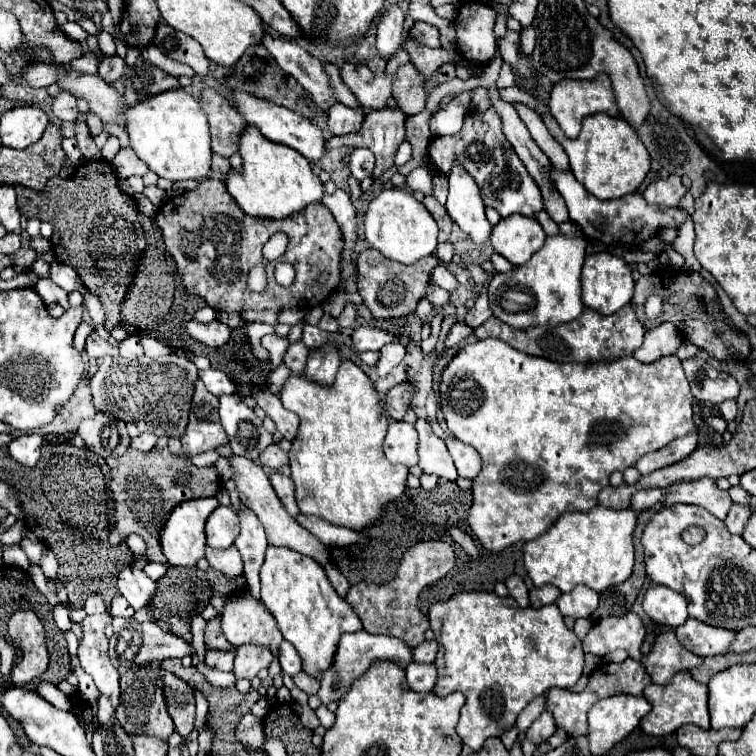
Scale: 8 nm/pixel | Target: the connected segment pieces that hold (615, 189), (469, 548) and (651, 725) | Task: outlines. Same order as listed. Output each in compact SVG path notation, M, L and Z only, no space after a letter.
M544 107L538 113L548 127L550 135L564 147L570 159L570 169L574 177L586 187L590 195L594 195L600 201L610 201L610 199L620 199L628 193L634 193L642 187L648 171L650 171L650 155L640 141L638 133L630 123L626 123L622 117L610 117L606 113L596 113L588 115L582 121L582 131L576 139L568 139L558 123L552 119L548 107Z
M452 527L447 532L470 557L478 557L478 545L476 545L476 541L468 533L460 531L458 527Z
M678 671L678 675L674 675L674 679L670 679L670 683L666 683L666 685L650 683L644 691L644 699L652 705L652 711L640 723L640 729L646 735L656 735L656 737L670 735L686 723L698 725L704 731L710 729L710 713L708 713L708 705L706 705L708 703L706 685L694 681L688 671Z

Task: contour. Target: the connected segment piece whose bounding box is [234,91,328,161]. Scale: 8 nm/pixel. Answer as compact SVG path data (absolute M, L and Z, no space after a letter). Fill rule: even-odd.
M244 91L234 93L234 103L236 103L236 109L244 115L246 123L256 125L266 139L270 139L274 143L288 145L288 147L296 149L298 153L302 153L306 159L314 159L314 161L320 161L328 153L322 129L318 129L310 119L306 119L306 117L286 109L286 107L278 107L278 105L274 105L270 101L258 99L254 95L246 95Z

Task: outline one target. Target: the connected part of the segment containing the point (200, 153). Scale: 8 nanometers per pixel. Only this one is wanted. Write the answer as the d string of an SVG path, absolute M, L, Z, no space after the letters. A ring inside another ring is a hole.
M170 89L162 95L154 95L142 103L136 103L134 107L126 107L124 117L130 147L158 177L172 181L202 181L208 177L212 157L210 131L208 119L196 97L184 89Z

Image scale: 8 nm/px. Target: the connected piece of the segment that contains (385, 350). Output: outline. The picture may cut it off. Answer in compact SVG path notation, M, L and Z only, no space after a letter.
M390 343L390 345L382 347L382 351L380 351L380 361L376 363L378 375L380 375L380 377L386 377L386 375L390 373L390 369L394 369L394 365L398 365L398 363L404 359L404 355L406 355L406 347L404 347L404 345L394 345L394 343Z

